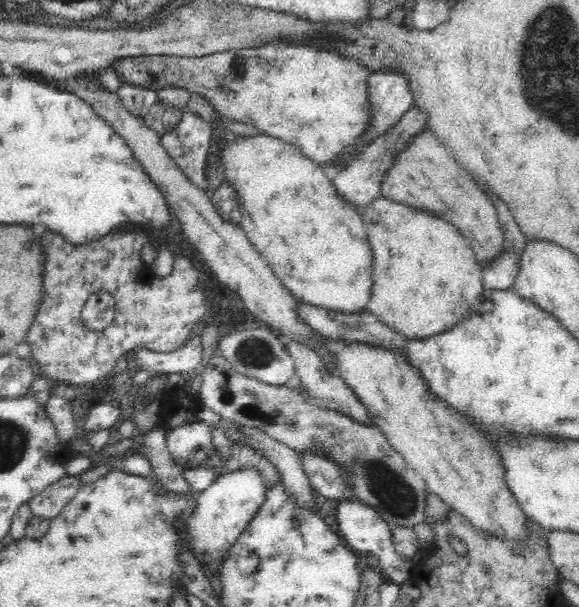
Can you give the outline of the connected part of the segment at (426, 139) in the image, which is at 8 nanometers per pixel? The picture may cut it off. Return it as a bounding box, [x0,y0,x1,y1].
[380,127,504,263]

